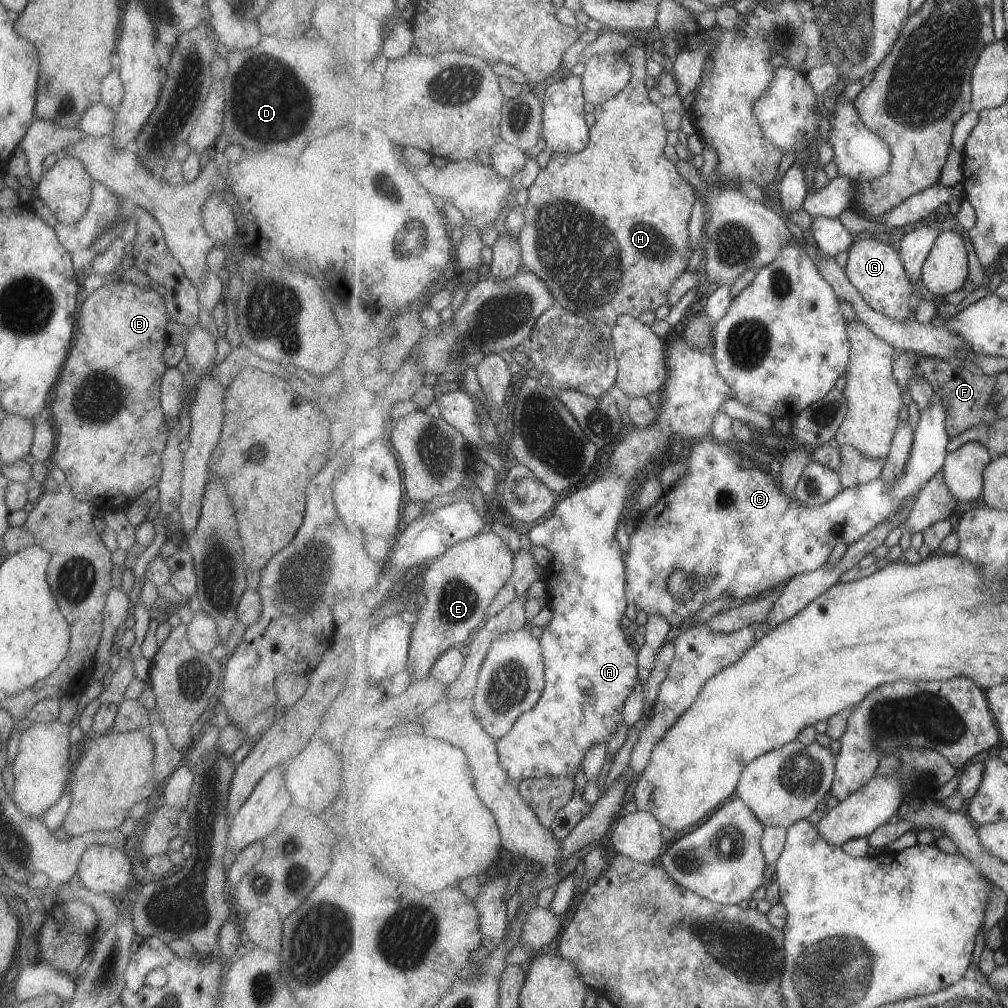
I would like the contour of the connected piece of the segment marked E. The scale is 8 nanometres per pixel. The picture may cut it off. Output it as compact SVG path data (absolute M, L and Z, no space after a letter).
M489 529L475 538L462 540L452 546L425 573L425 598L414 608L418 619L414 622L408 667L415 682L426 680L431 670L449 648L461 646L475 628L488 617L488 608L515 572L515 557L495 531Z

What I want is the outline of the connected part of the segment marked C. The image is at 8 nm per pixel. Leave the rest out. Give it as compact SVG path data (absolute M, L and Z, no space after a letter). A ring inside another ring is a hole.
M936 396L929 410L921 415L905 474L895 480L893 488L889 488L882 478L875 478L869 484L843 489L833 500L814 507L801 503L796 497L787 496L778 475L771 476L764 467L748 467L744 463L743 454L732 444L721 444L712 440L711 436L695 442L689 446L690 451L683 458L686 468L683 477L662 492L655 506L642 512L636 528L630 529L625 558L626 592L629 600L647 616L663 616L669 625L679 631L683 630L703 604L724 597L739 604L747 596L755 596L779 586L781 582L789 582L801 574L823 568L838 544L855 544L879 524L887 522L944 467L948 455L947 444L951 439L947 432L947 415L948 408ZM678 570L697 579L696 594L687 602L679 600L667 586L669 576Z

